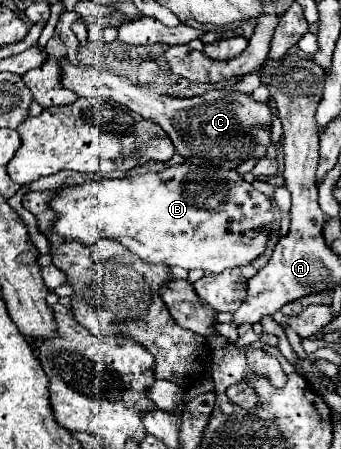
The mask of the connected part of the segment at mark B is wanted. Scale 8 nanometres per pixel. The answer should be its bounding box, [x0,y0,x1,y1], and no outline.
[50,162,274,272]

